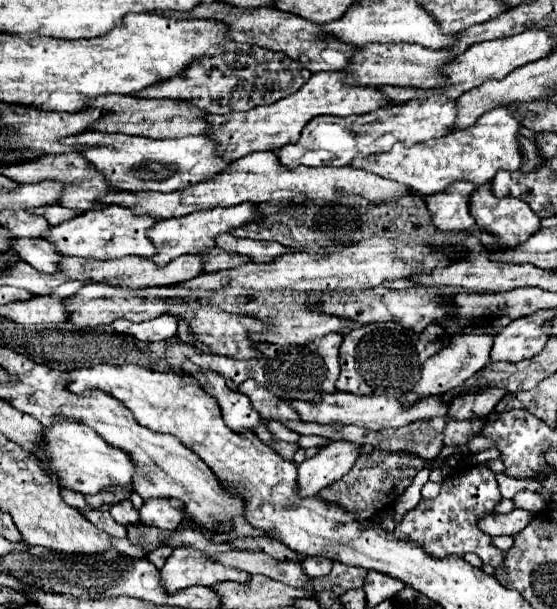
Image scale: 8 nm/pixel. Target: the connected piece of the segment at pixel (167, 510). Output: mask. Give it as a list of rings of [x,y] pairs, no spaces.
[[[145,500],[139,508],[139,520],[147,526],[175,530],[183,520],[183,508],[179,500]]]

